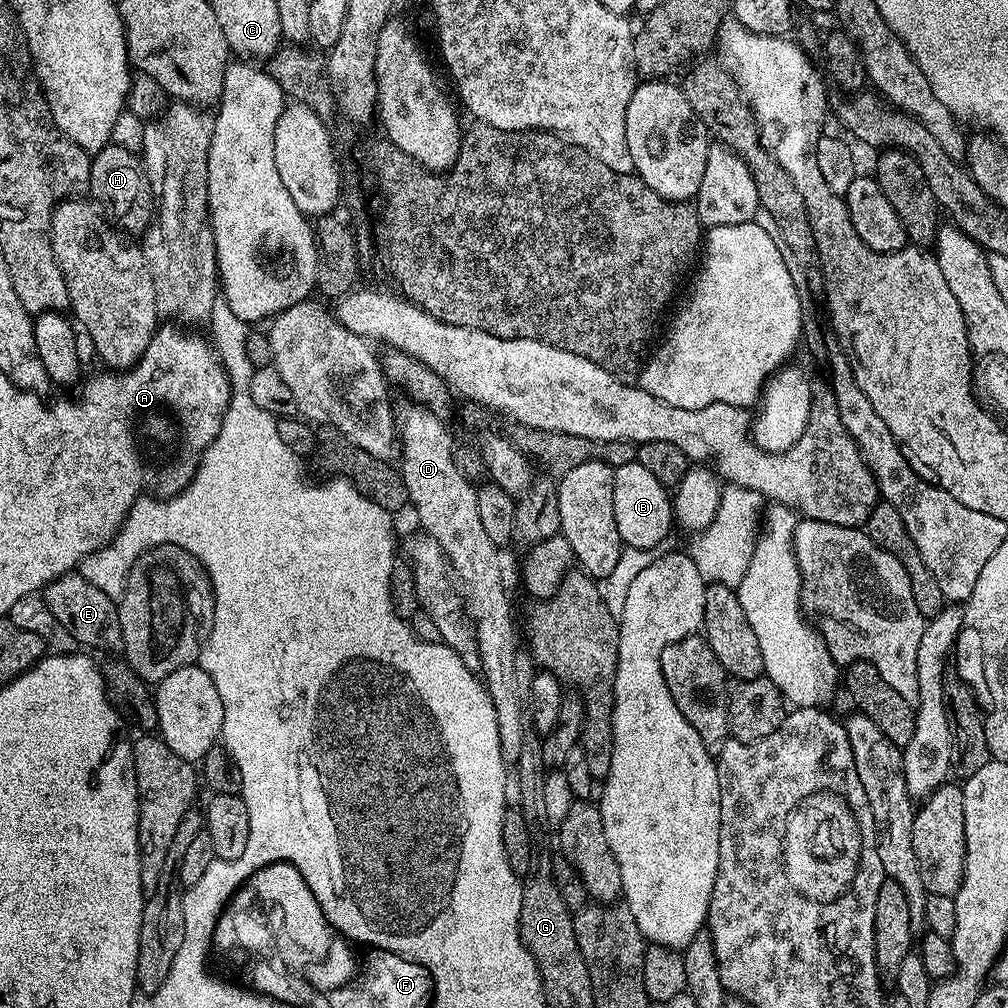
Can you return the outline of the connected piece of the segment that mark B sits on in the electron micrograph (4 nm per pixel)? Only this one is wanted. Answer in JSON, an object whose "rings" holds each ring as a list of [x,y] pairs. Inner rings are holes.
{"rings":[[[640,463],[623,464],[614,469],[614,522],[618,522],[621,545],[630,548],[659,549],[668,531],[674,528],[669,489]]]}

